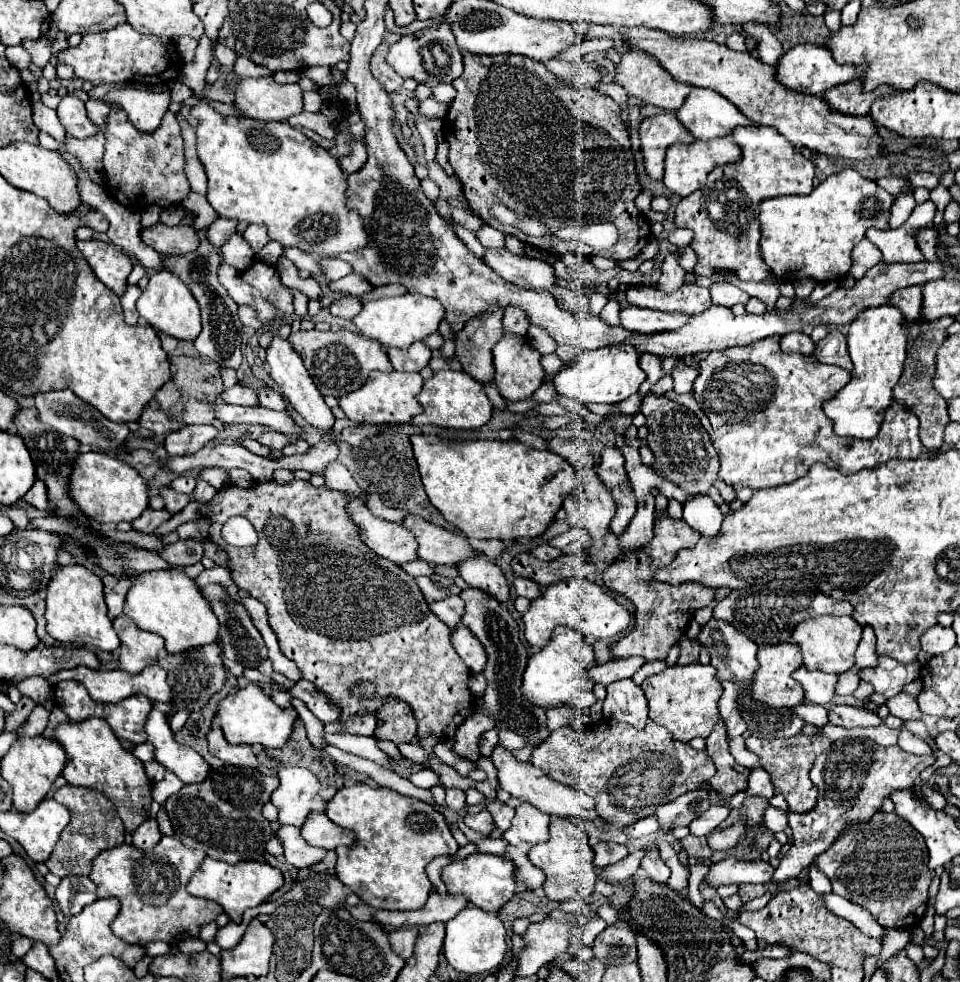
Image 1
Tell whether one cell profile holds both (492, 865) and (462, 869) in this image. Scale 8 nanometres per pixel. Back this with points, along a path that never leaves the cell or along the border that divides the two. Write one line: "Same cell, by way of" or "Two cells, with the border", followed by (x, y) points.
Same cell, by way of (477, 867)

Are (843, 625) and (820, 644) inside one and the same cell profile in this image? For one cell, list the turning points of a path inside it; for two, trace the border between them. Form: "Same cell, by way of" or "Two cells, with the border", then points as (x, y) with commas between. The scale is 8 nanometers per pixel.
Same cell, by way of (830, 635)

